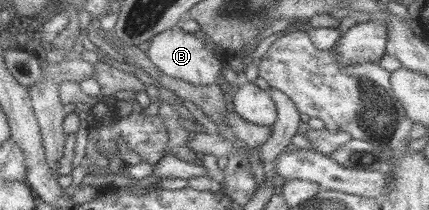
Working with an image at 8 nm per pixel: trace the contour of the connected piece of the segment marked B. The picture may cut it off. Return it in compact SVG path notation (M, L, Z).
M181 29L162 30L155 34L149 41L145 52L151 65L161 74L187 82L193 85L209 85L215 83L220 76L222 56L211 54L203 41L197 40L193 35L183 32Z

